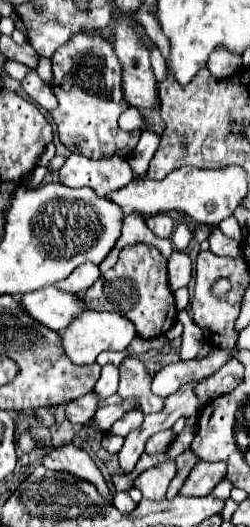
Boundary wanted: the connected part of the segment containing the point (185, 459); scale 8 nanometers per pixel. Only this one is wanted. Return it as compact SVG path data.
M187 449L183 455L179 455L177 459L175 459L175 463L177 463L177 475L175 475L175 479L171 481L171 485L169 487L173 487L173 489L177 489L179 485L183 485L183 481L187 479L187 475L189 475L189 471L195 467L195 463L197 463L197 457Z

